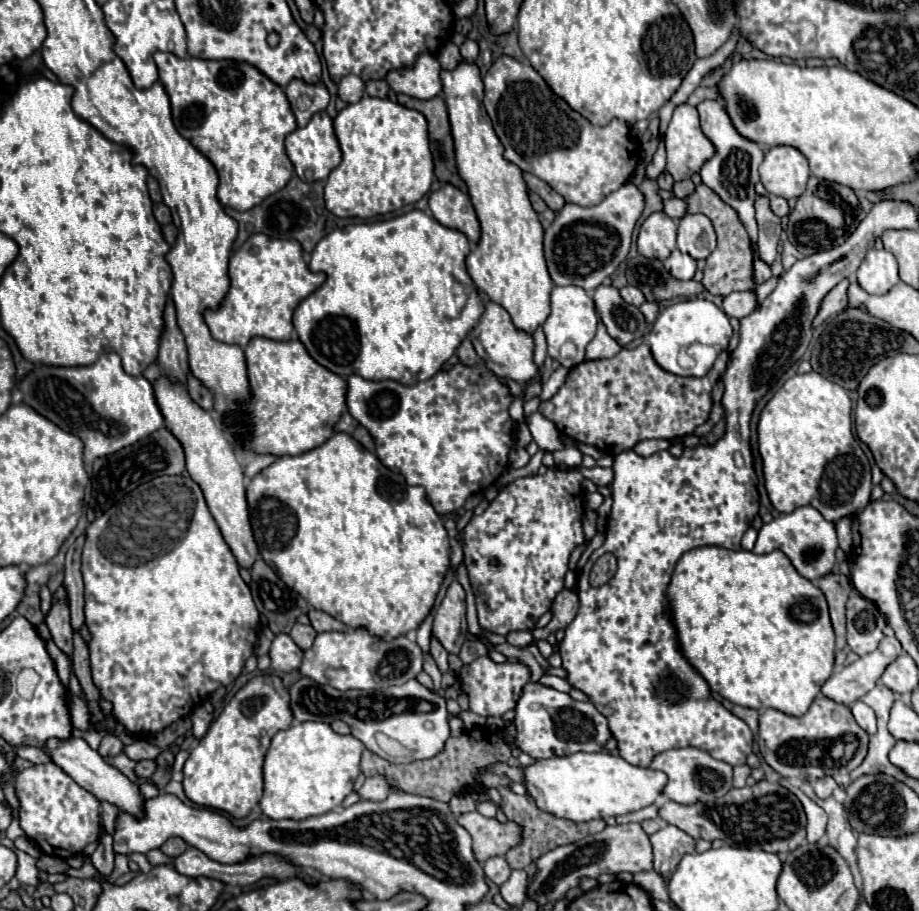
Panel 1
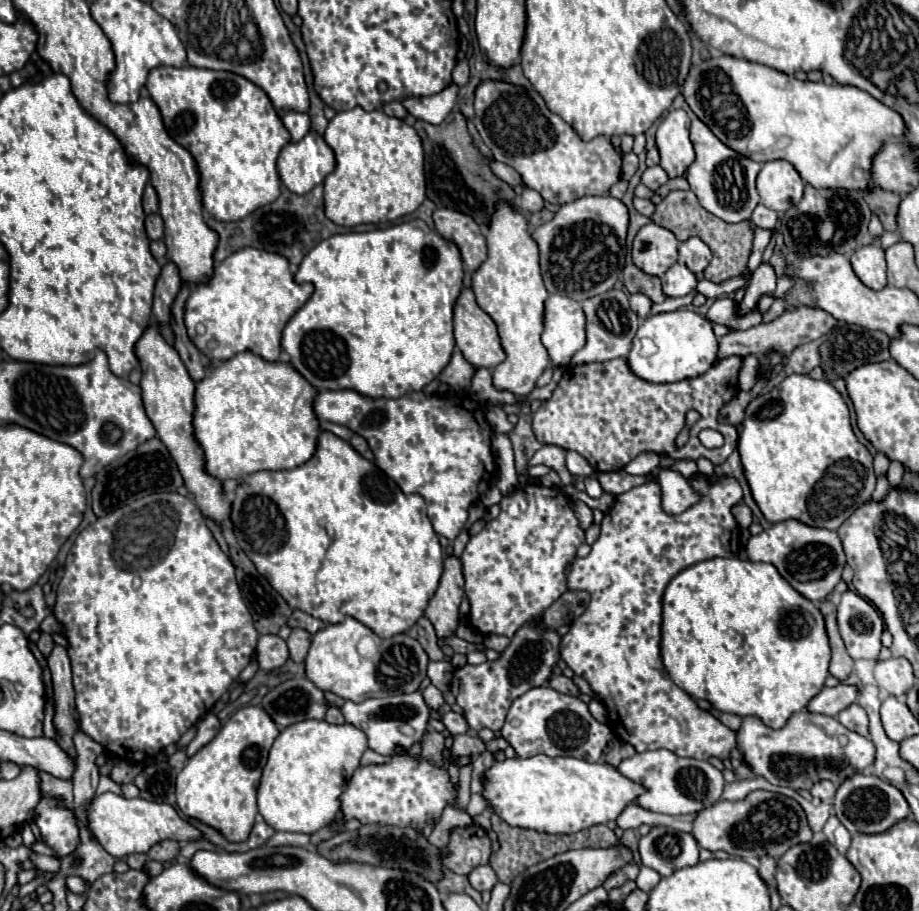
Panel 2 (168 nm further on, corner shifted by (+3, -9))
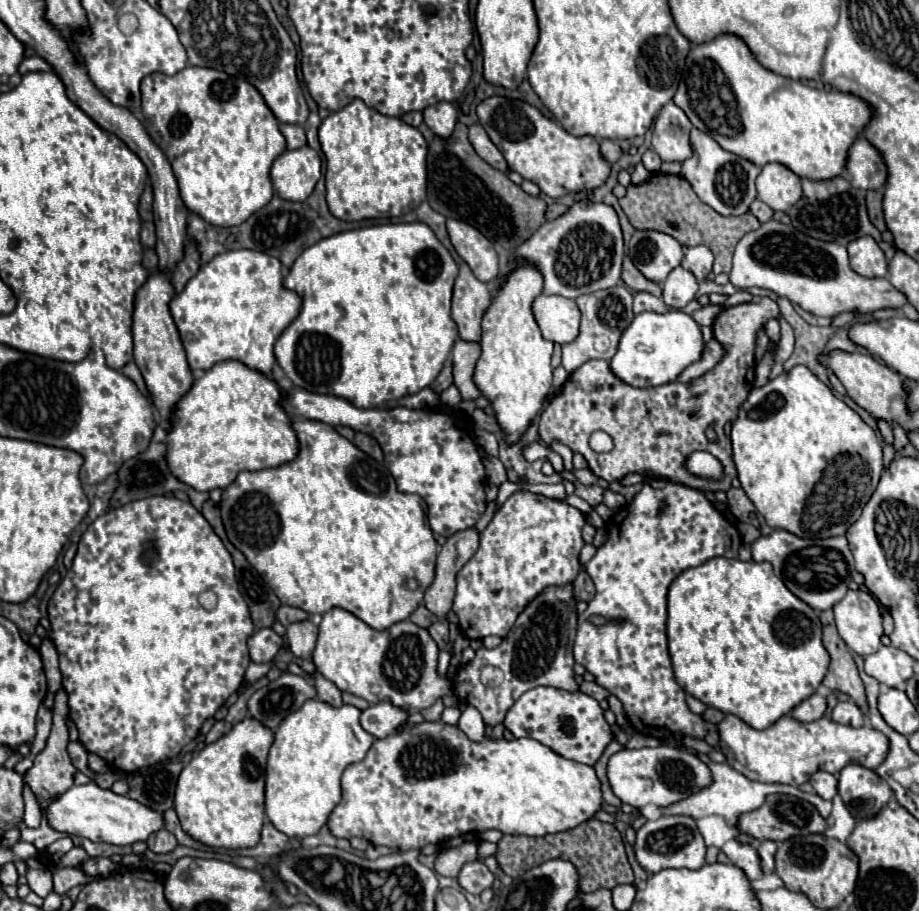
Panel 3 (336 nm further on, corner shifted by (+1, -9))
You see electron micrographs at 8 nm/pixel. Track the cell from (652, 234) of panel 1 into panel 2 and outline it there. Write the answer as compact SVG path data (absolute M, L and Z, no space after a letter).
M649 222L637 232L631 248L631 258L633 264L645 274L661 278L667 268L677 262L677 248L679 240L669 230Z

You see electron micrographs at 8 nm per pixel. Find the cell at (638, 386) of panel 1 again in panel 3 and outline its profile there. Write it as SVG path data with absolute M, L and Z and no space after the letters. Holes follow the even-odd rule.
M761 298L757 304L755 302L743 302L739 306L731 306L731 308L723 308L721 314L715 318L713 324L713 332L715 338L719 342L741 342L741 344L731 344L729 354L707 374L703 374L701 378L693 380L693 382L669 382L657 388L635 388L625 384L623 380L619 380L609 362L607 360L589 360L585 362L581 368L577 368L567 382L563 384L561 392L547 404L547 408L539 414L539 438L543 444L551 446L553 440L561 442L565 446L569 446L573 452L579 452L587 462L589 468L593 470L595 476L613 482L613 480L621 480L623 476L631 474L631 472L649 472L651 476L657 478L667 478L697 490L729 490L731 488L731 480L735 478L735 464L731 460L731 442L723 432L723 426L727 422L735 422L741 404L745 402L749 390L753 388L753 380L755 380L755 360L753 360L753 352L755 352L755 334L757 330L769 320L769 318L777 318L779 316L779 306L775 300L771 298ZM709 424L715 424L715 432L717 432L717 442L709 442L709 438L705 436L705 430ZM597 430L607 432L613 438L613 452L607 454L597 454L589 448L589 436ZM697 452L709 452L713 454L721 464L723 464L723 478L721 480L709 480L703 476L695 476L685 468L685 460Z

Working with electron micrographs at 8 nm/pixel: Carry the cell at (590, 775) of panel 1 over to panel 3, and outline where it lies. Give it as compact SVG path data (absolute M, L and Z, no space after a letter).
M423 722L395 736L375 740L367 756L343 772L343 798L329 814L327 826L337 838L363 836L371 844L399 846L401 850L423 848L443 840L497 828L503 834L545 836L577 828L591 820L603 806L601 782L593 766L585 766L559 754L533 738L471 742L457 726Z

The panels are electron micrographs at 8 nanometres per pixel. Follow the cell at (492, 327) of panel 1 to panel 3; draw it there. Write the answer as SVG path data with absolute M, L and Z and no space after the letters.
M461 264L453 290L451 318L459 328L459 338L465 342L481 342L481 314L489 306L491 292L485 282L477 280L467 264Z

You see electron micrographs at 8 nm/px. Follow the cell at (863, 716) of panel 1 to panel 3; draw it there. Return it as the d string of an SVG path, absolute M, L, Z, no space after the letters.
M839 702L833 708L831 720L839 722L839 724L853 726L853 728L861 728L865 724L865 716L863 716L863 712L859 710L859 706L855 702Z

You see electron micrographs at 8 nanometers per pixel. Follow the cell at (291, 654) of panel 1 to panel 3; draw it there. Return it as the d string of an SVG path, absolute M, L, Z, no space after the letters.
M273 628L255 630L255 634L249 638L251 660L257 664L267 664L275 658L281 646L283 646L283 638Z

